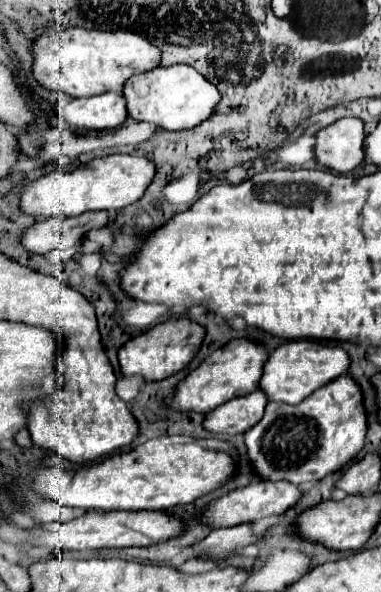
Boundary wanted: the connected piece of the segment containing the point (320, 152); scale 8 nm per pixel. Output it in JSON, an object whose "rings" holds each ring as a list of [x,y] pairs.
{"rings":[[[339,119],[315,133],[315,161],[337,173],[353,171],[363,163],[363,121]]]}

